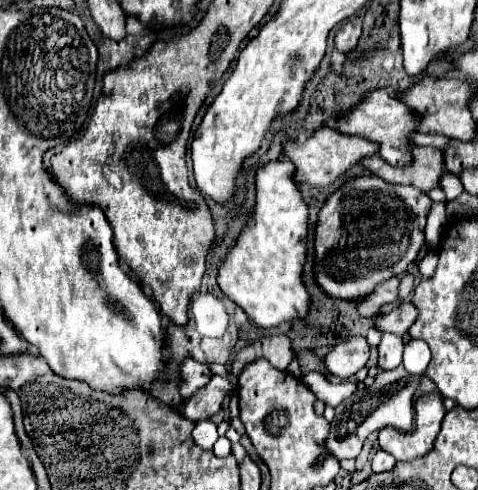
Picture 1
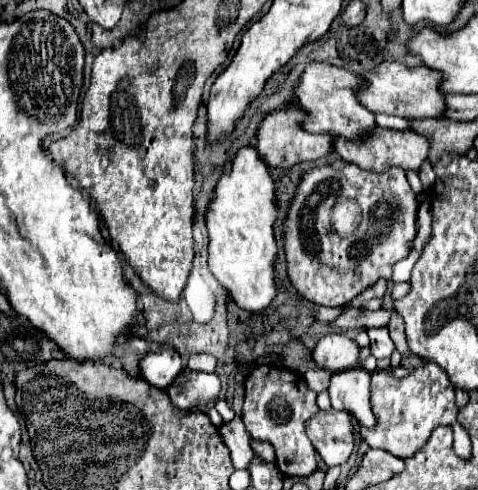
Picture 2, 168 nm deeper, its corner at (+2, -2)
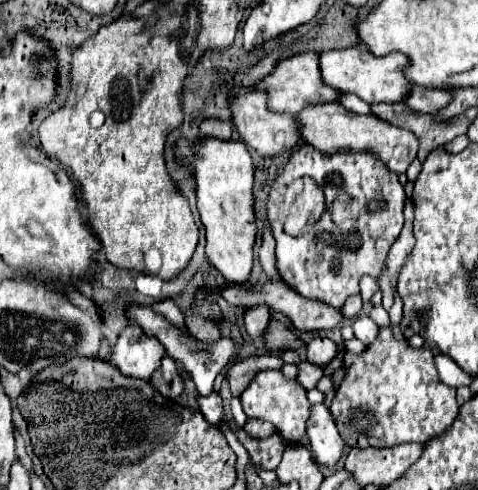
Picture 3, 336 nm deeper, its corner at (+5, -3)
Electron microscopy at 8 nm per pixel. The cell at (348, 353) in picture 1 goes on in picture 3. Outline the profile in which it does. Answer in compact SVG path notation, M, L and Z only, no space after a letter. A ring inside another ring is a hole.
M313 339L307 345L307 361L313 365L327 365L337 355L337 345L331 339Z

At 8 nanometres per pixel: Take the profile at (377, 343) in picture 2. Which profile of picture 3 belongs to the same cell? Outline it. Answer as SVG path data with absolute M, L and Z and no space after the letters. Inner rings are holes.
M361 317L361 319L353 321L353 331L359 341L363 341L365 345L371 345L377 339L379 327L369 317Z

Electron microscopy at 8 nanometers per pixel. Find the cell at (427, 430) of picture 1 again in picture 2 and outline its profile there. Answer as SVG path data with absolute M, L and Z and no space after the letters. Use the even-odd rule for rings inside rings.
M432 362L414 370L414 378L394 378L392 370L374 370L370 386L370 406L376 416L376 426L364 428L358 424L358 434L368 446L382 448L390 454L398 454L400 458L410 458L418 448L422 448L436 426L454 426L458 414L454 386L446 378L446 372L438 370L438 364Z

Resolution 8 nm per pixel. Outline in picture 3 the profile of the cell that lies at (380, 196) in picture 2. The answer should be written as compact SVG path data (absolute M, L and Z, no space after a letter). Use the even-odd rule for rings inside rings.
M303 145L299 151L291 155L281 175L271 185L269 193L269 223L273 229L273 237L277 241L275 255L277 255L277 269L283 281L295 289L305 299L317 299L323 303L331 303L333 307L343 307L343 303L359 293L359 279L363 275L381 277L387 269L387 255L401 235L405 225L403 219L403 201L405 189L399 183L397 175L387 171L379 159L369 153L335 153L327 155L311 145ZM311 177L325 193L329 201L329 189L345 189L359 207L359 225L357 231L351 235L341 235L331 231L329 227L329 213L325 213L317 223L315 231L307 231L305 235L291 237L285 233L281 223L283 201L287 187L299 179Z

